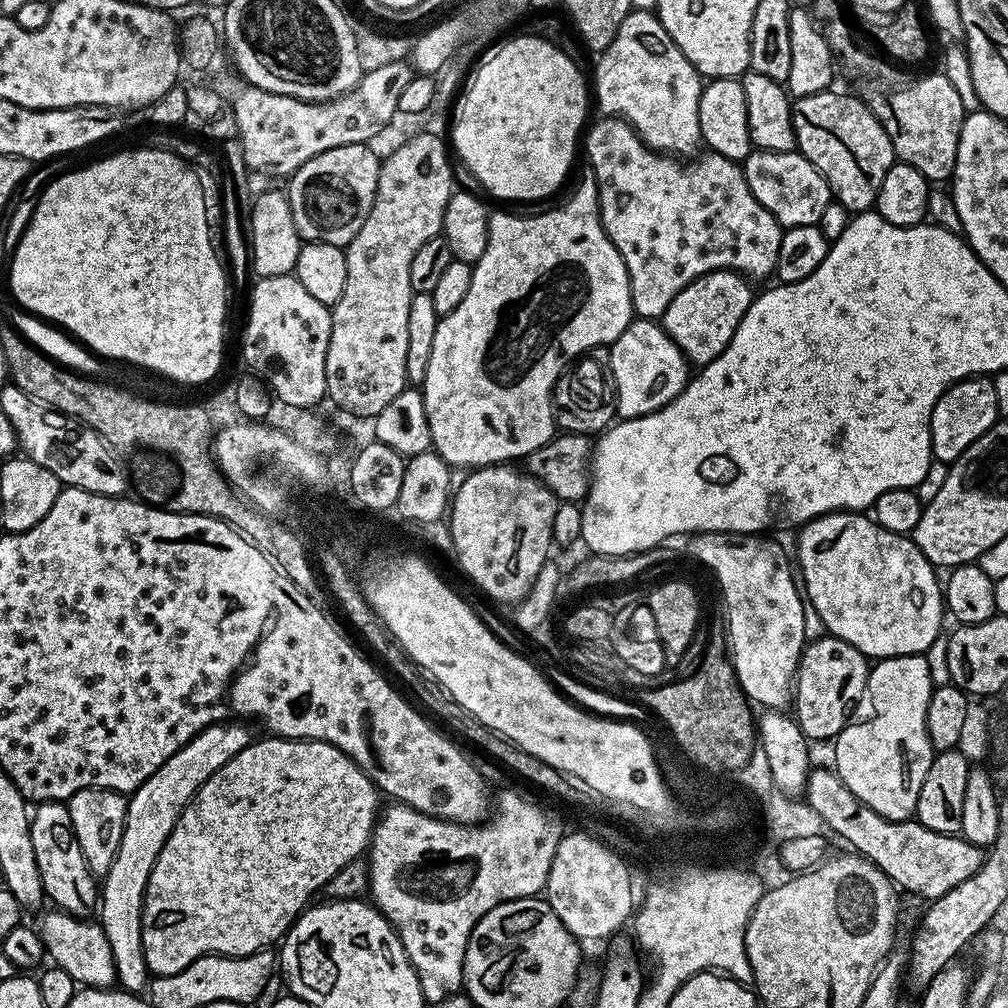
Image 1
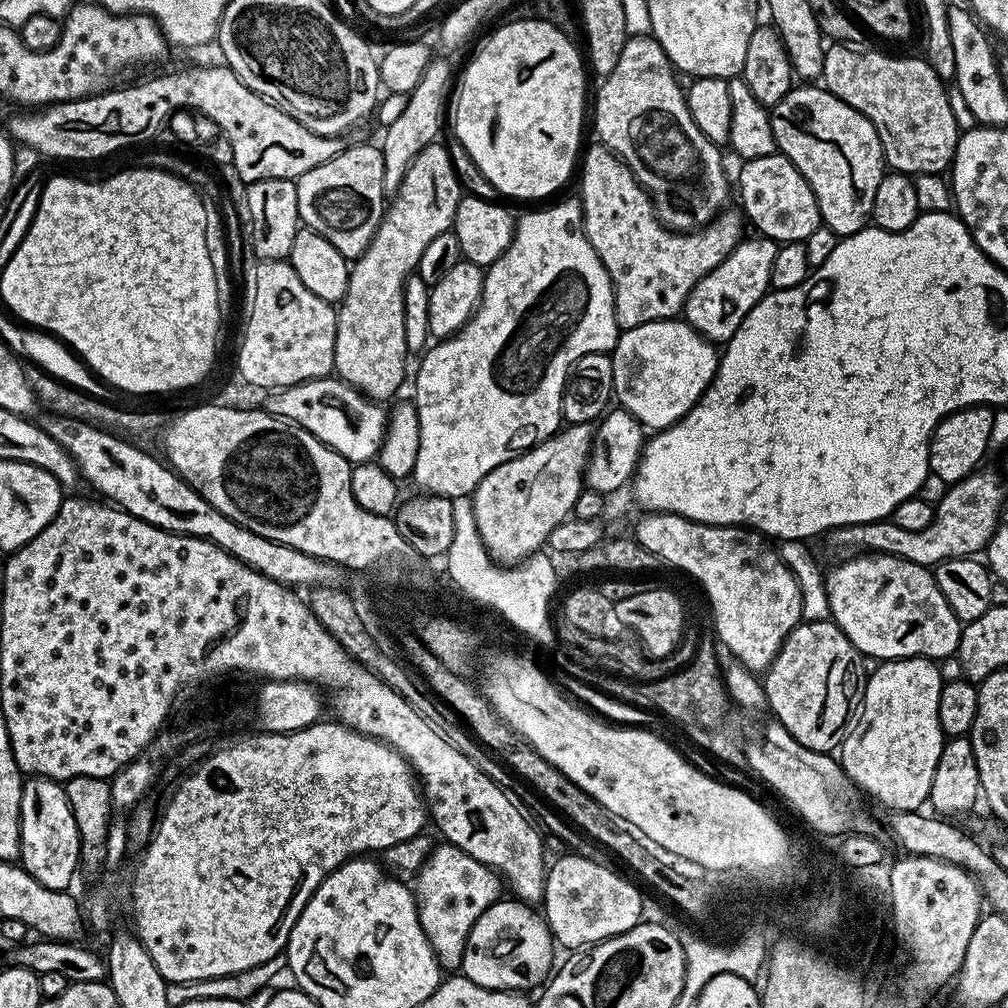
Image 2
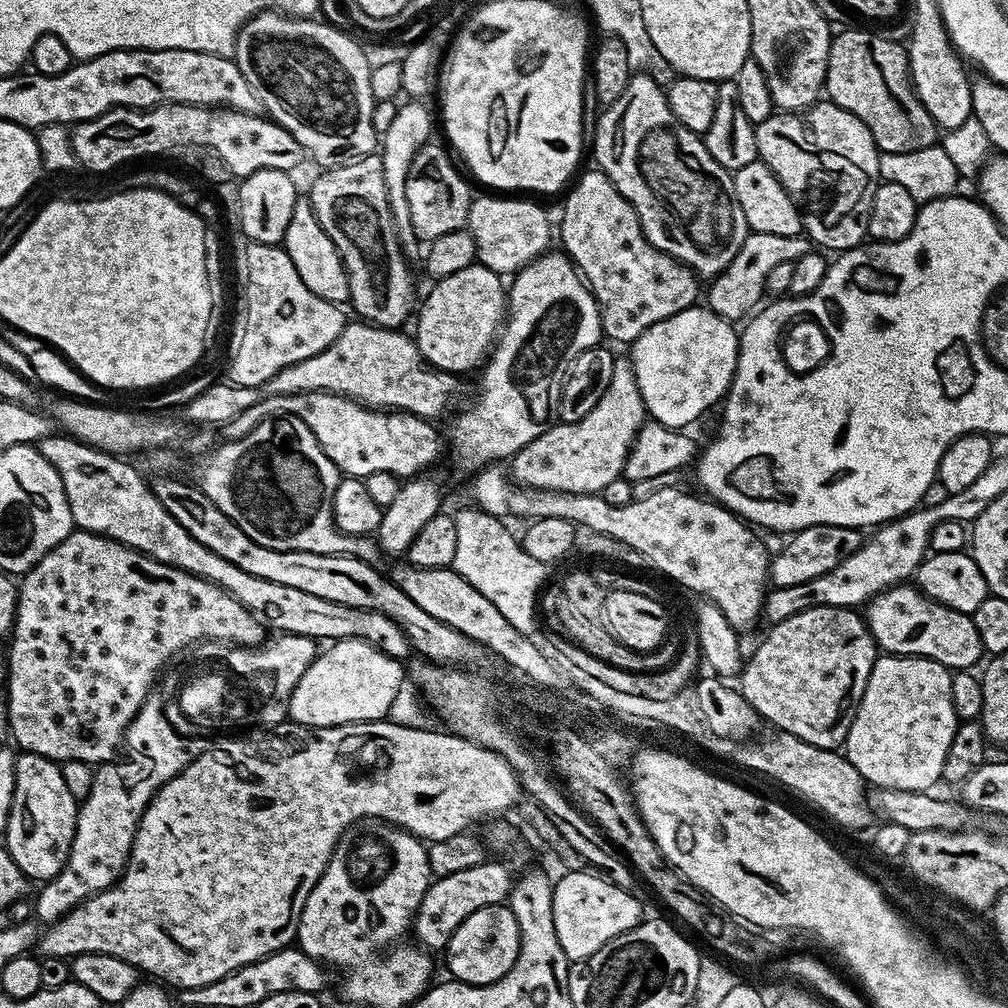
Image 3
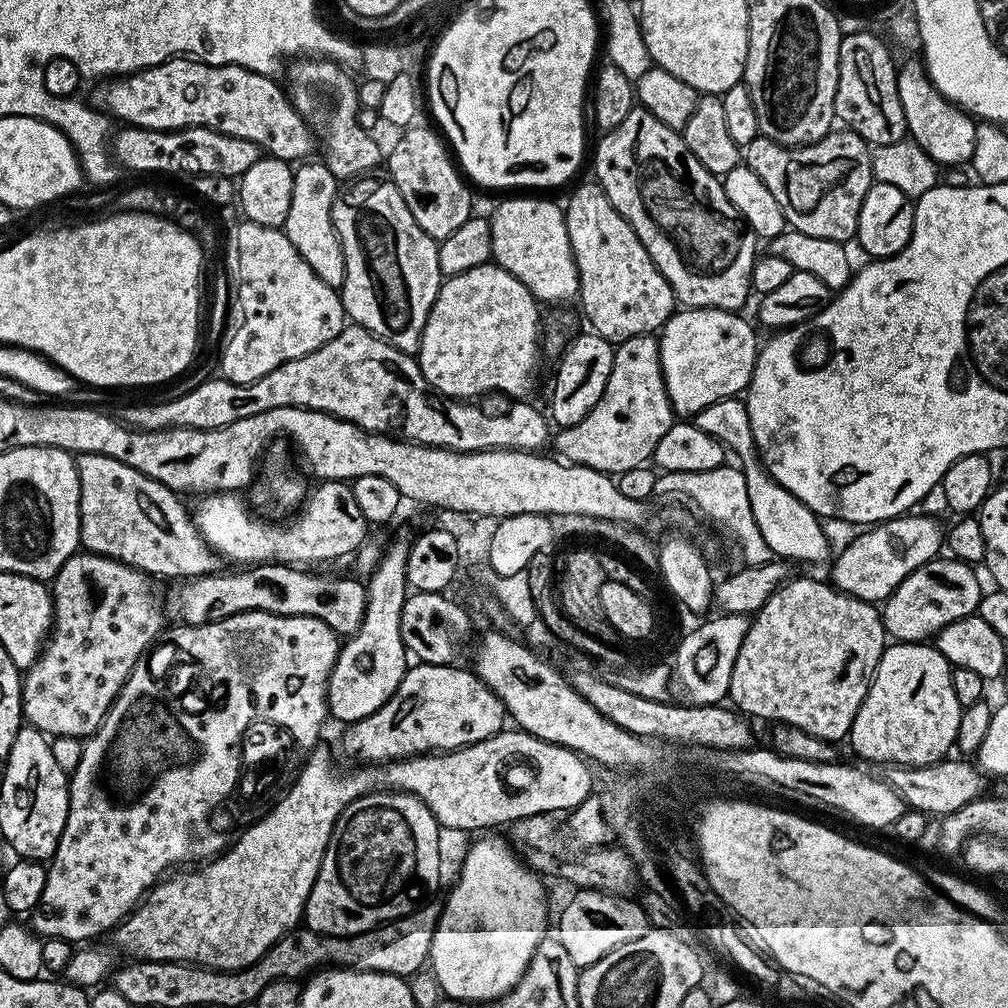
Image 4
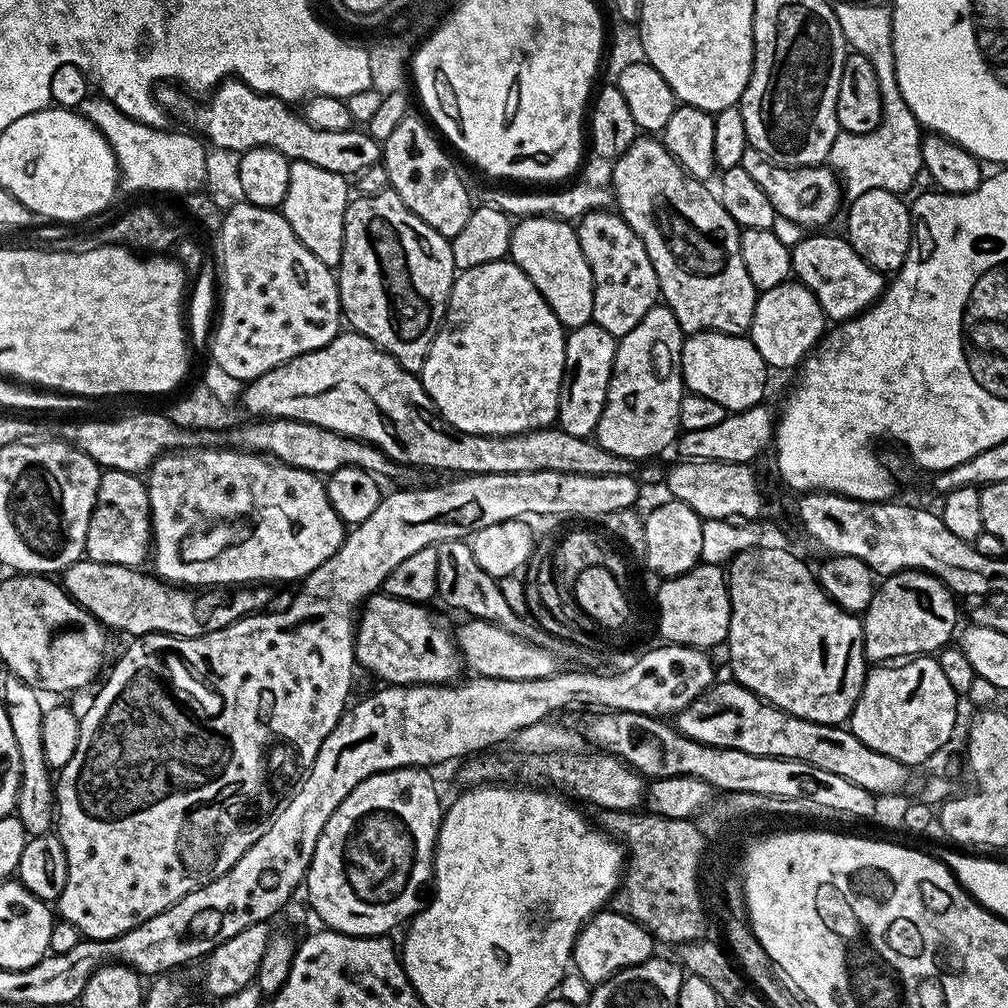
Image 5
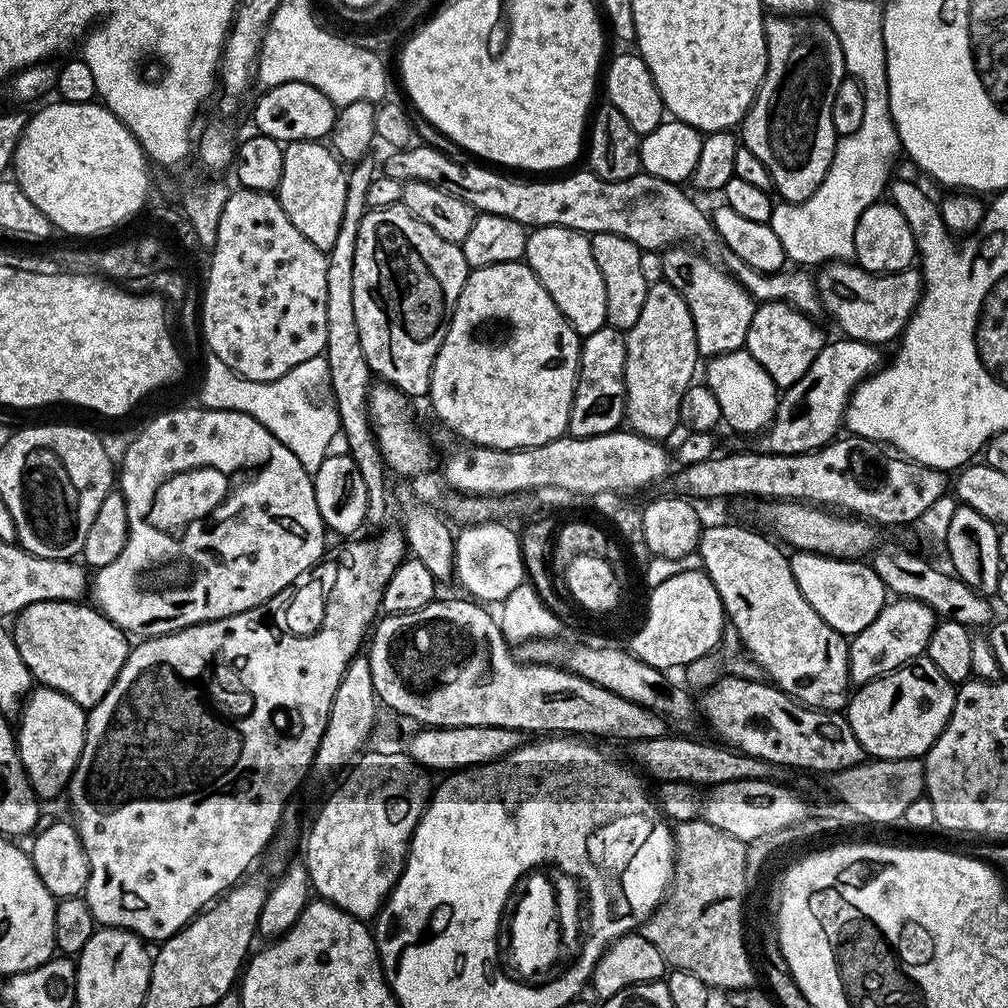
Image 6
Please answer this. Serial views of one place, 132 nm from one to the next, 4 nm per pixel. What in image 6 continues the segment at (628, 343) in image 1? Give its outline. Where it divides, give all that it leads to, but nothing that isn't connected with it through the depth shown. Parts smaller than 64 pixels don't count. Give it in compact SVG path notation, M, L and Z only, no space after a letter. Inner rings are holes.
M746 350L727 352L711 357L704 376L708 379L707 391L718 398L719 415L736 432L756 432L760 434L771 424L776 413L778 389L776 383L766 374L766 370Z

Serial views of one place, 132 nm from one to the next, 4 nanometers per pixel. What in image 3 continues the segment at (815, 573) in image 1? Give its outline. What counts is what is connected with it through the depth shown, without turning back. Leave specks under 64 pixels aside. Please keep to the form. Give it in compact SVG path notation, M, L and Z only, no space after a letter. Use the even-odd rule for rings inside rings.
M907 583L873 596L866 608L866 619L877 649L893 656L929 656L949 670L972 670L981 663L980 656L985 655L982 638L978 638L969 613L931 600L919 587Z

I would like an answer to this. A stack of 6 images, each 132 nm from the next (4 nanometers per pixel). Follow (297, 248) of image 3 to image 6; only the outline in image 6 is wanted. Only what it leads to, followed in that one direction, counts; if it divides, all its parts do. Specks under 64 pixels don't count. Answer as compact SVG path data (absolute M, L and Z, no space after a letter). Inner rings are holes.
M304 140L284 144L282 178L278 189L280 205L282 210L286 210L286 218L294 222L298 234L302 234L306 242L314 242L314 246L325 254L334 246L342 226L347 182L345 165L327 143Z

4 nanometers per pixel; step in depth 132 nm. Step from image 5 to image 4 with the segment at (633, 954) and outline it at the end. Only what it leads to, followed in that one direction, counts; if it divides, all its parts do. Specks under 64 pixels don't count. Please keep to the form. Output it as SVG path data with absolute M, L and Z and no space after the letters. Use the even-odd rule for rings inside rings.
M603 890L595 891L578 893L560 912L558 938L562 942L562 946L566 946L566 954L570 954L570 958L576 963L577 969L580 970L588 968L594 962L598 962L598 958L610 954L610 950L614 950L618 946L622 946L622 942L630 942L634 938L642 938L642 934L646 934L650 927L647 914L635 899L634 901L624 900L628 898L611 895Z

